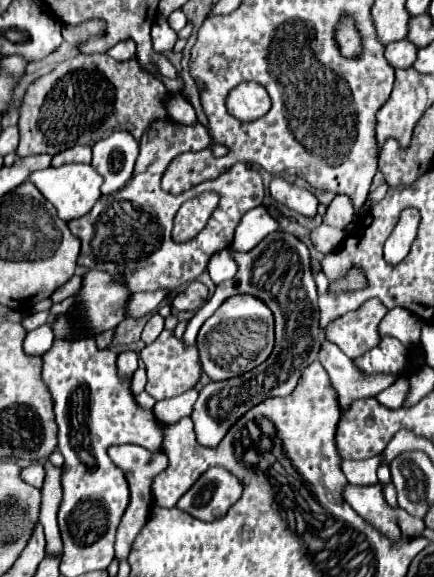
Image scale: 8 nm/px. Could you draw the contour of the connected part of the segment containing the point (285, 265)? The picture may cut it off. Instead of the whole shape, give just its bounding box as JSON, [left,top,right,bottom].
[184,231,324,447]

